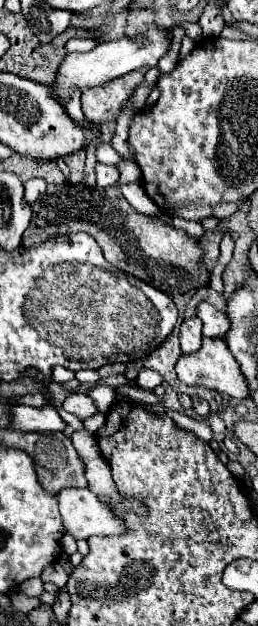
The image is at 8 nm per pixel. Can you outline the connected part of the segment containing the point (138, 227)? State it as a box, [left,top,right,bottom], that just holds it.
[23,182,209,296]

